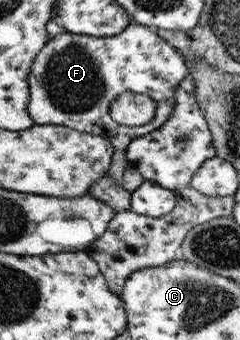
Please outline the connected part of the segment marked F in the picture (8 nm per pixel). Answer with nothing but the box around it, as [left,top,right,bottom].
[30,24,190,138]

